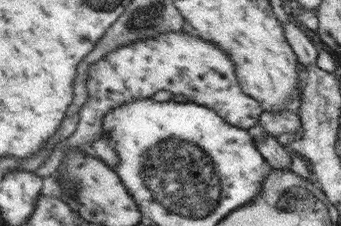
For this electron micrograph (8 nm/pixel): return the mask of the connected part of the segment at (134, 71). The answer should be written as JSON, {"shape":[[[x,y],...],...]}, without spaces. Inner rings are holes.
{"shape":[[[183,31],[168,32],[122,45],[116,50],[107,52],[107,55],[104,55],[98,62],[90,65],[88,78],[86,80],[88,98],[86,98],[84,104],[80,107],[76,130],[66,140],[59,142],[54,148],[52,155],[34,172],[43,179],[57,172],[59,164],[67,150],[84,147],[85,144],[94,142],[103,136],[103,116],[110,109],[134,99],[151,97],[156,92],[160,92],[160,90],[169,90],[173,95],[182,94],[182,96],[186,97],[192,103],[211,108],[232,126],[245,128],[246,130],[258,125],[259,116],[263,111],[263,108],[256,99],[242,92],[231,58],[219,46],[207,40],[202,40],[197,33],[196,35],[190,35]]]}

